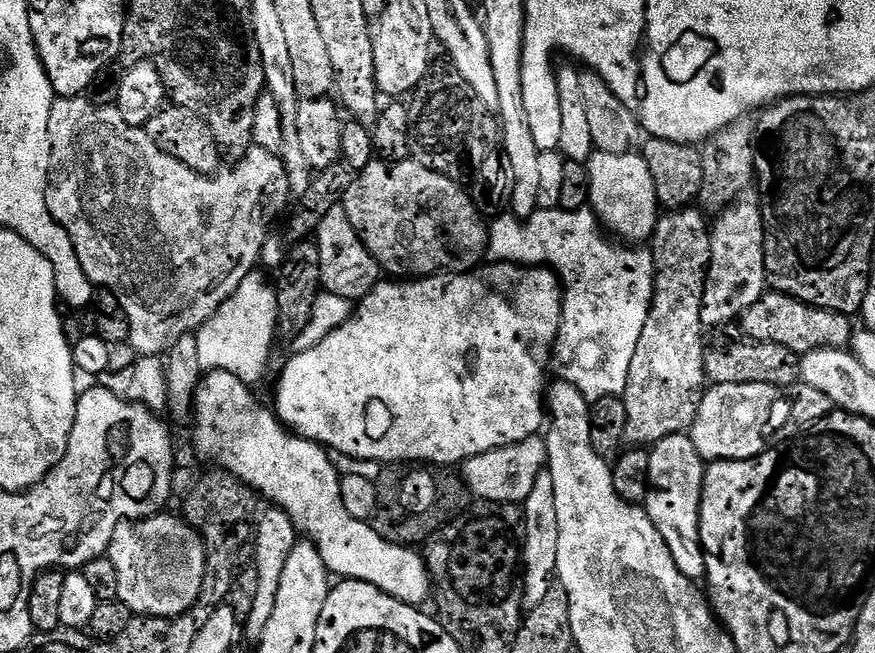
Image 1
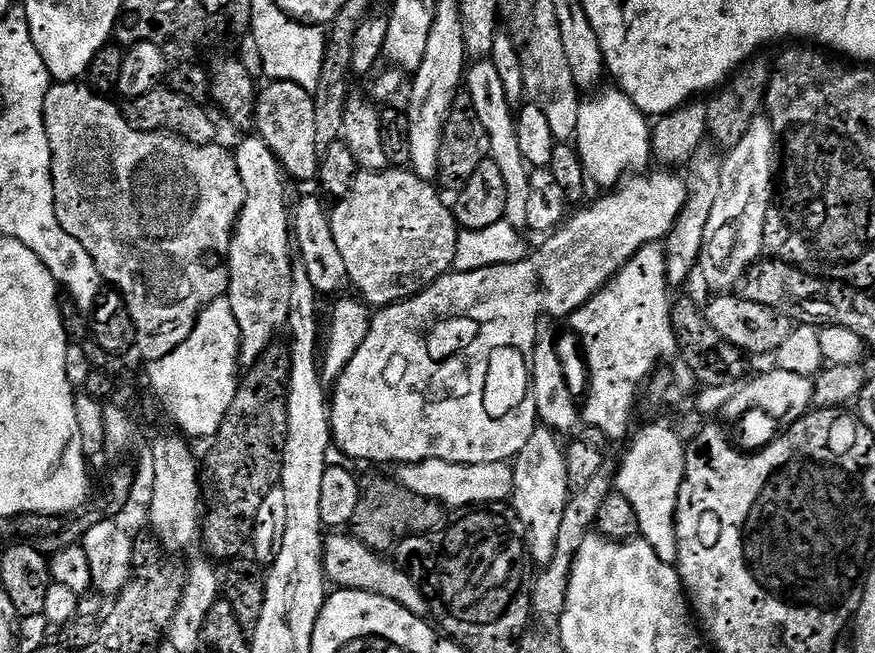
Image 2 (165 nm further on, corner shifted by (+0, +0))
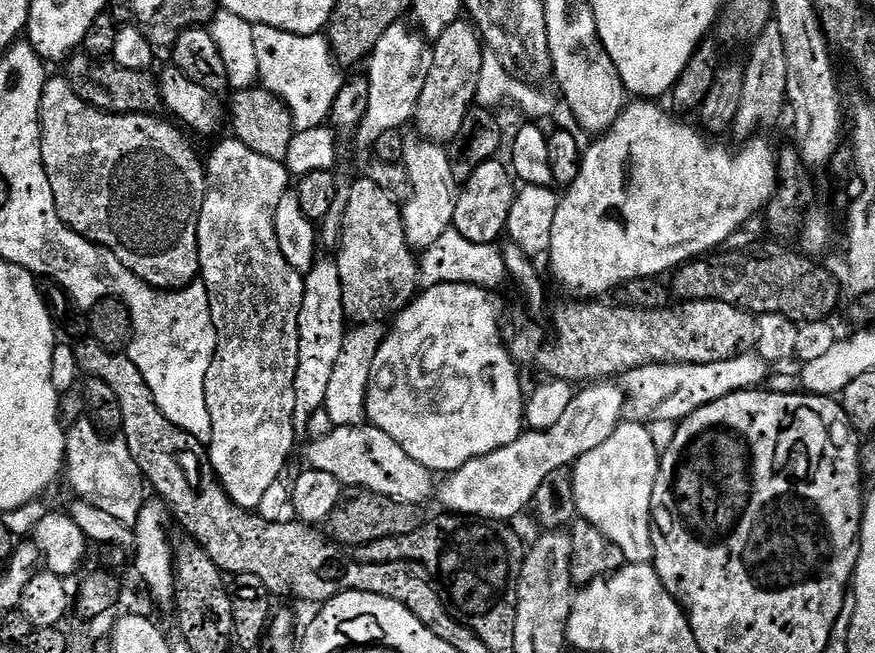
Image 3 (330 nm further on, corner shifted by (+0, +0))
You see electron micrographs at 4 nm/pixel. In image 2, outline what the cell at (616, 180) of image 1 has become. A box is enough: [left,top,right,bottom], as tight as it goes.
[574,91,653,190]

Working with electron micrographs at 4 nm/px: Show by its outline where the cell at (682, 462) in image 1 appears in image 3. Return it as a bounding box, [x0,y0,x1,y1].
[571,422,661,564]

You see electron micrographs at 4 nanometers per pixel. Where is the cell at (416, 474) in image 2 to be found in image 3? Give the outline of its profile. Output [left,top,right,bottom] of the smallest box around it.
[307,422,433,506]

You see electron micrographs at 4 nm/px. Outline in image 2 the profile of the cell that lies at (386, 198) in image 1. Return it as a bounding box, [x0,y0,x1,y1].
[330,170,461,306]

